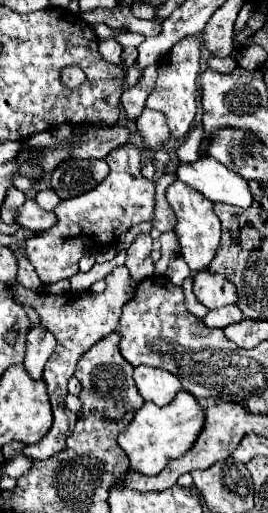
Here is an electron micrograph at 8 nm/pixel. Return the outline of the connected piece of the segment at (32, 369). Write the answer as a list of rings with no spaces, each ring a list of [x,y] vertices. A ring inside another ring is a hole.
[[[40,323],[30,325],[26,339],[28,339],[28,347],[26,347],[26,357],[24,357],[24,367],[34,379],[40,379],[42,369],[56,347],[56,339]]]

